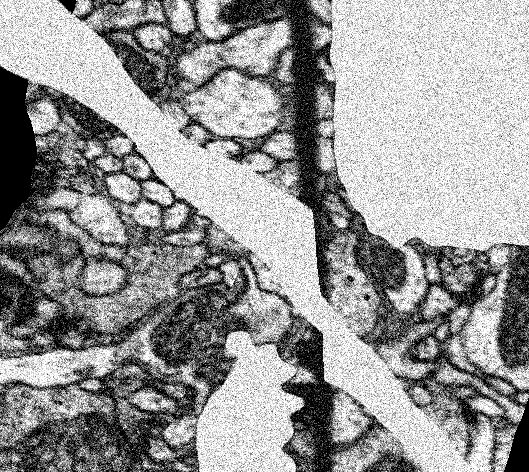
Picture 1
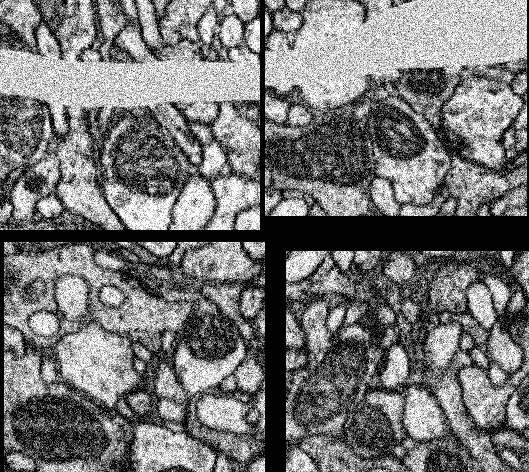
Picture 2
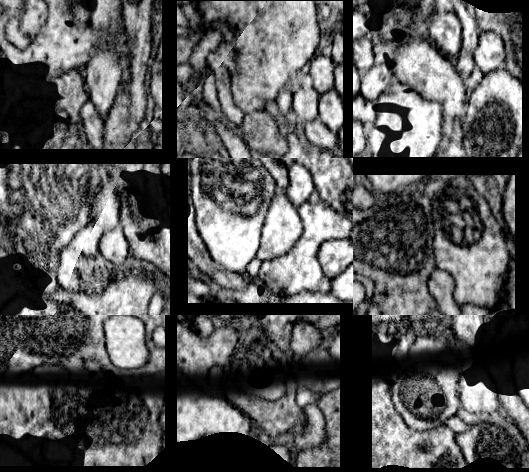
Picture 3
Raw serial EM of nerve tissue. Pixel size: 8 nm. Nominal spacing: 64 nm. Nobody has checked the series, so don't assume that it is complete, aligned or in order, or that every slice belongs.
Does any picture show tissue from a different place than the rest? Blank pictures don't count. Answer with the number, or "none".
none

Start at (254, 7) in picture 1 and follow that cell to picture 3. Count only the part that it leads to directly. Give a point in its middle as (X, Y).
(500, 115)

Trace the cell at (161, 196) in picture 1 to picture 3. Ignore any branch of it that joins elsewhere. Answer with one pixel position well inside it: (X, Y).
(332, 109)

